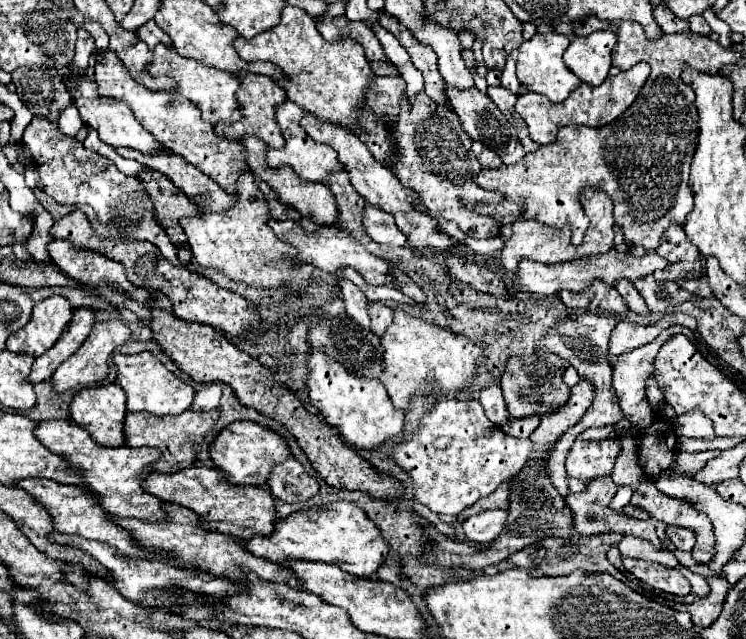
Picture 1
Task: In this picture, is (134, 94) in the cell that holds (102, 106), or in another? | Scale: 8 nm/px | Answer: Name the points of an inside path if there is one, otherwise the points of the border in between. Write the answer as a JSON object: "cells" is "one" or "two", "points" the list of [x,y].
{"cells":"two","points":[[95,81],[101,96],[120,98],[126,101],[130,109],[137,115],[137,118],[144,124],[144,127],[162,145],[171,149],[173,154]]}

